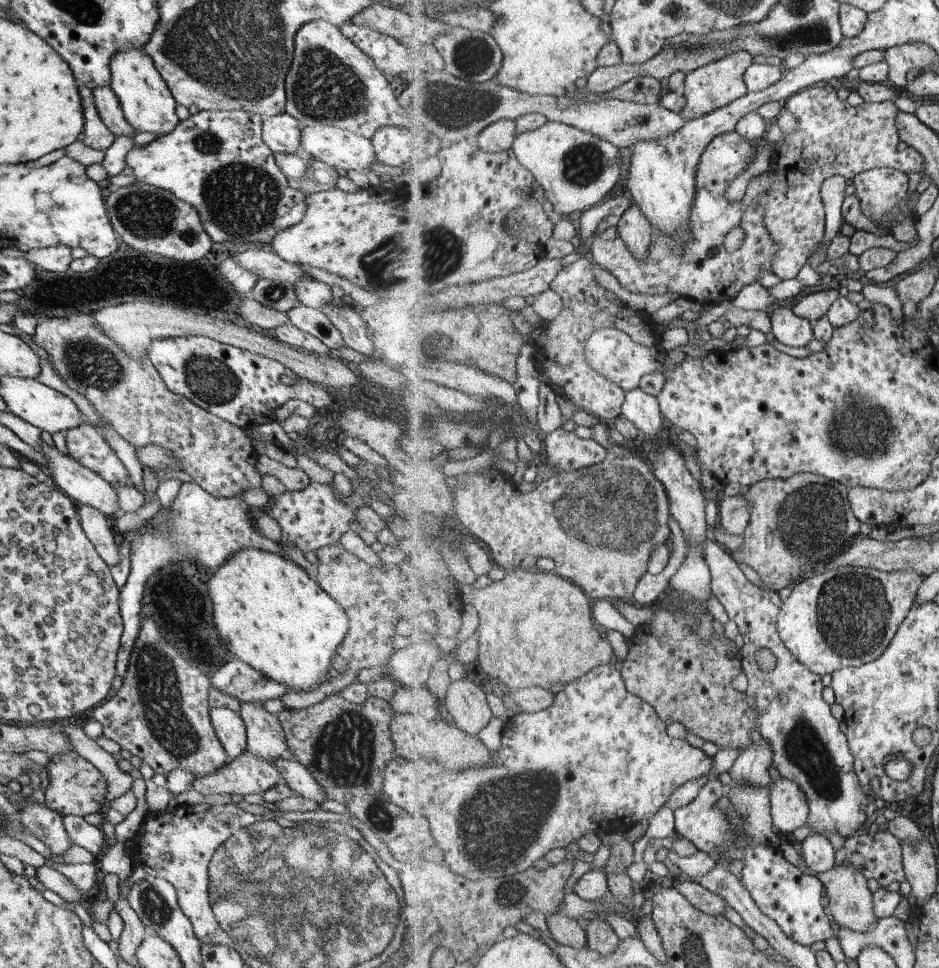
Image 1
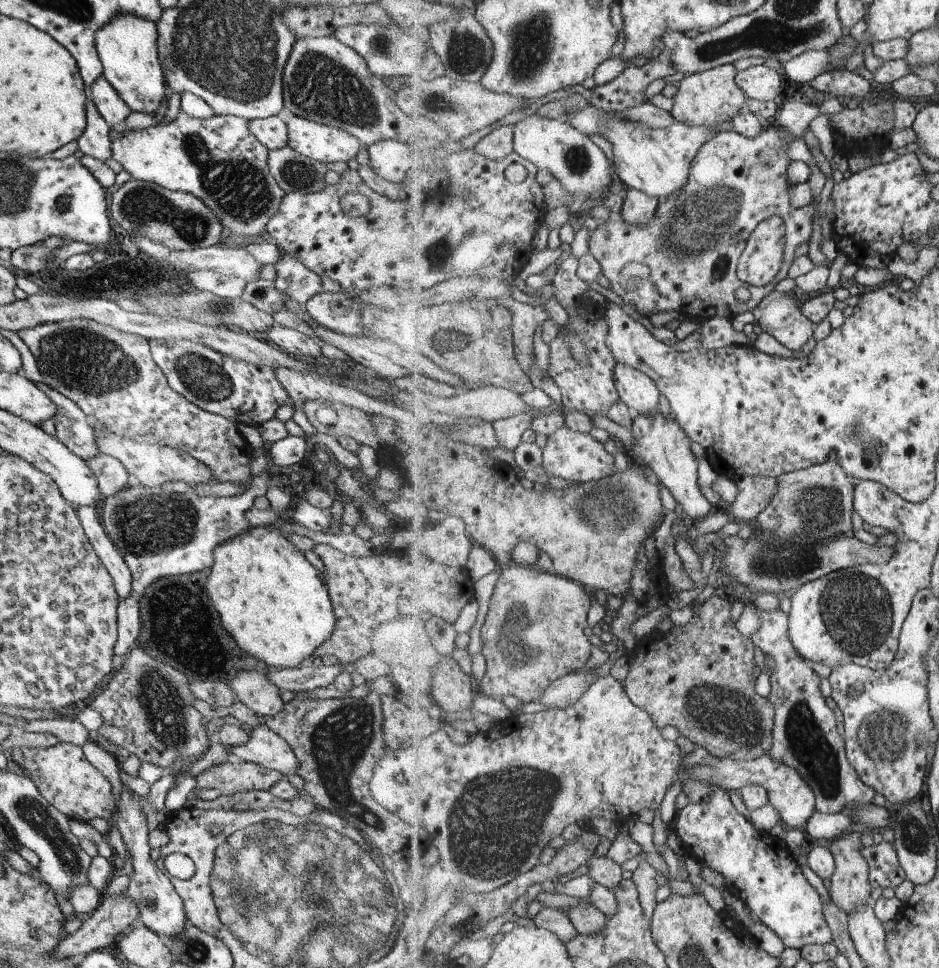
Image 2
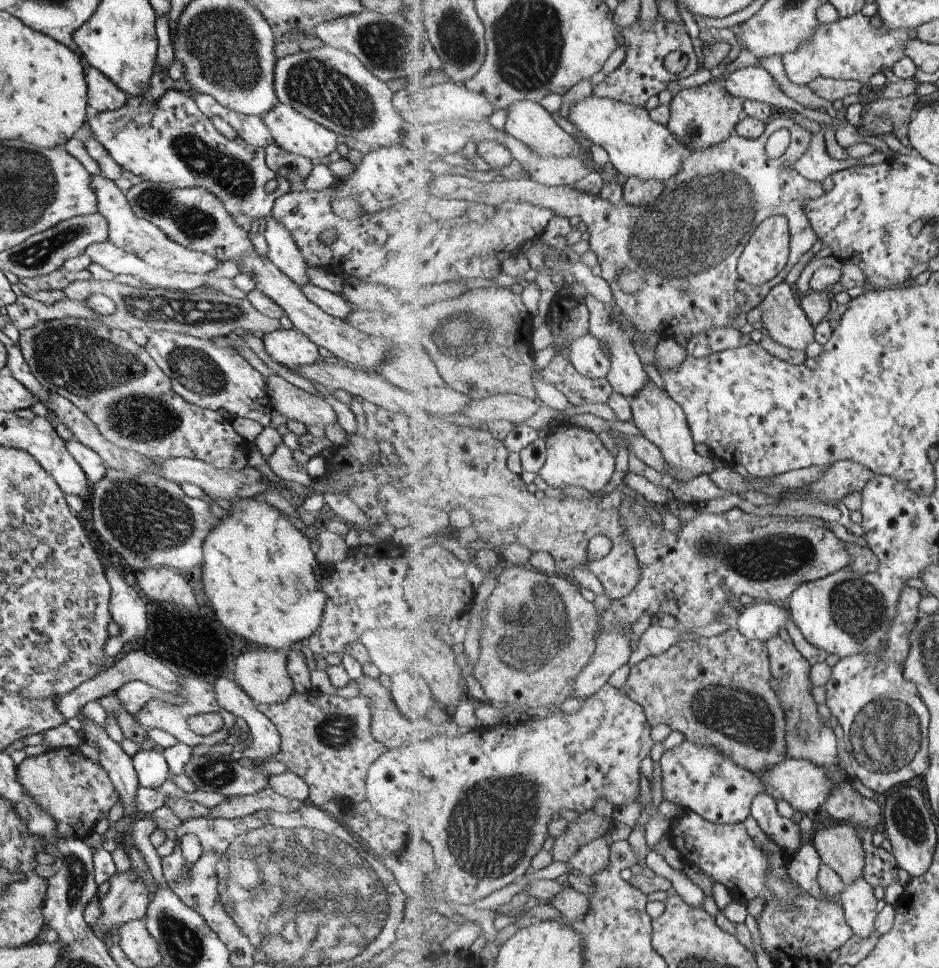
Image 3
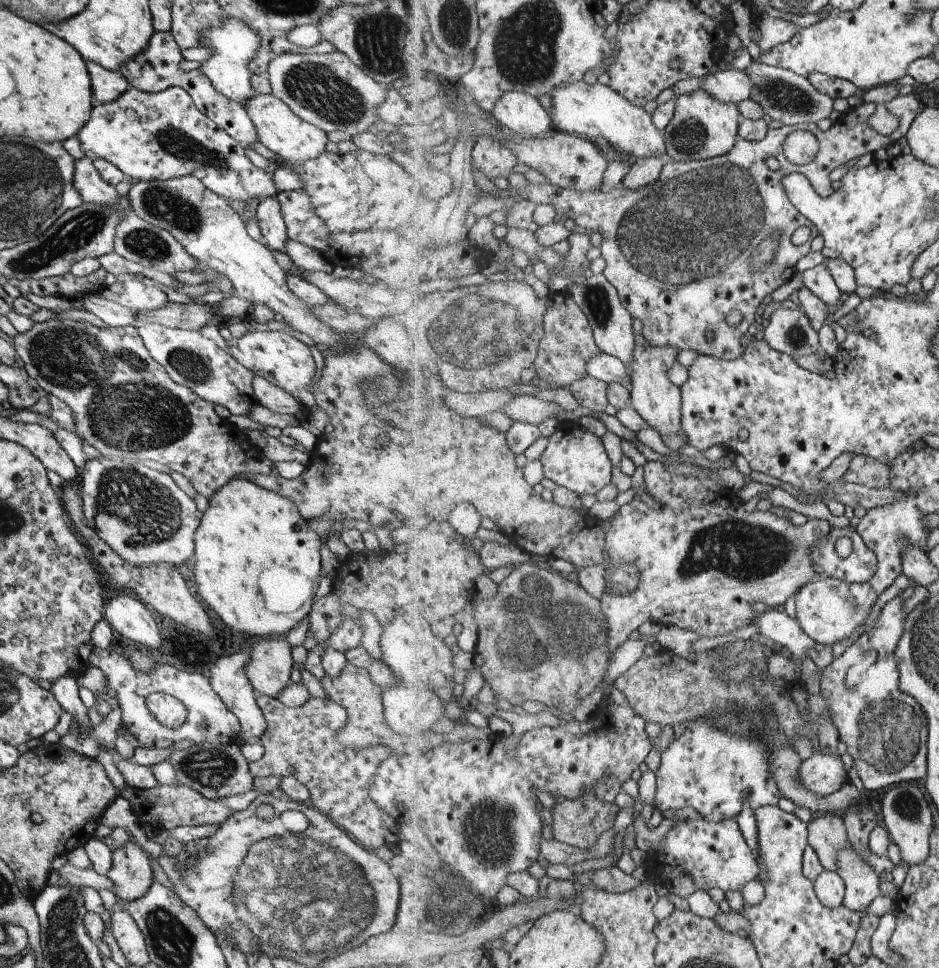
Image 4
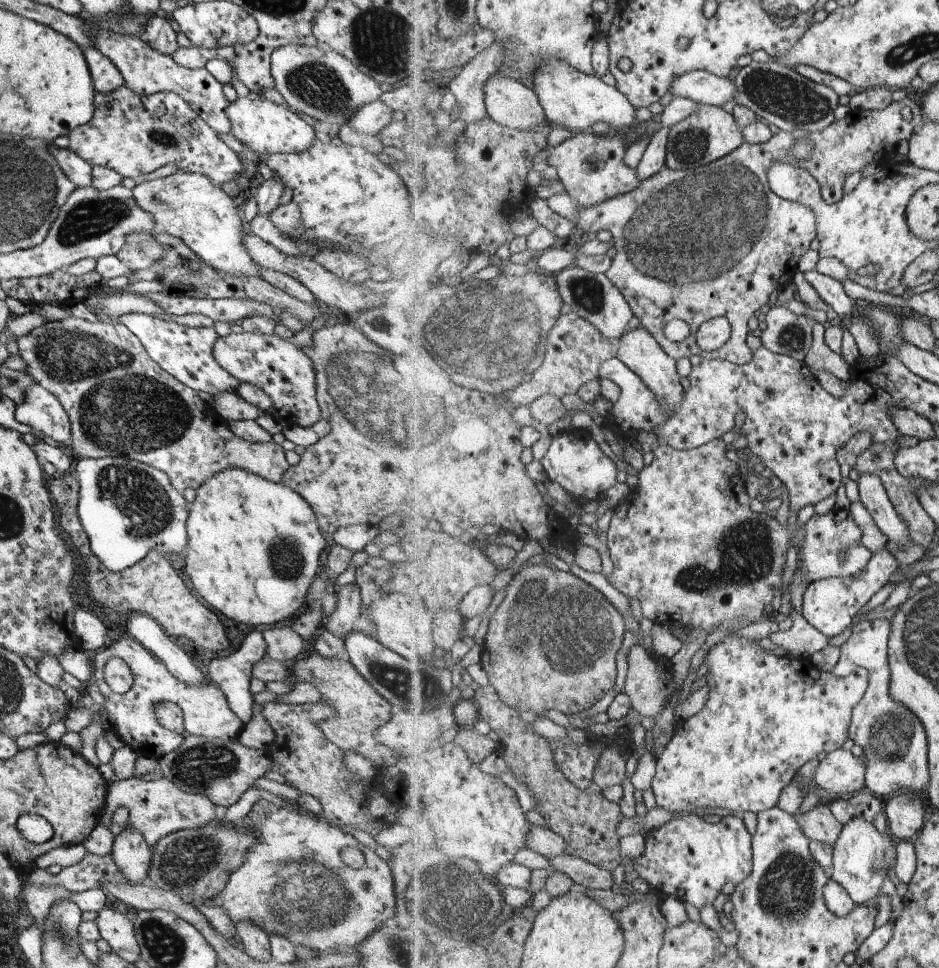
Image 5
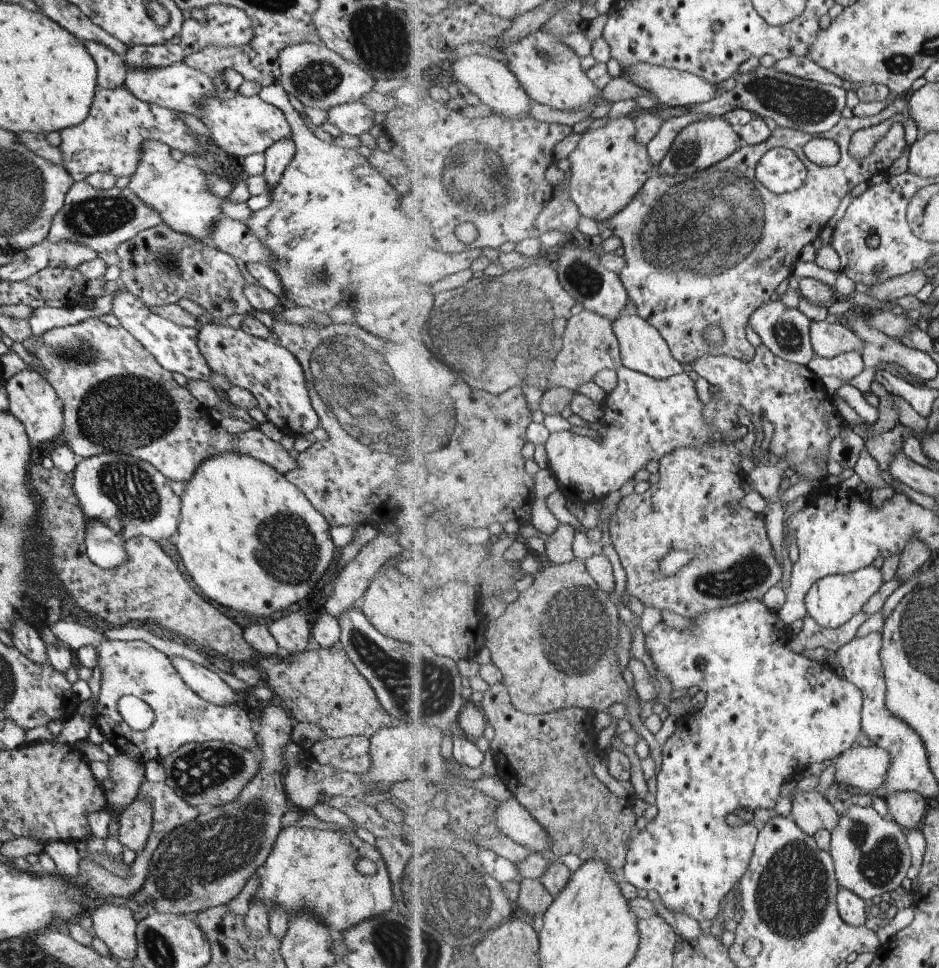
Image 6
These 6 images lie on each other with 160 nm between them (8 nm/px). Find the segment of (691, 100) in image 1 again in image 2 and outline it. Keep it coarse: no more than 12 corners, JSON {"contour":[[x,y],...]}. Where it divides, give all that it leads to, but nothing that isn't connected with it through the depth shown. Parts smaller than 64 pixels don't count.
{"contour":[[738,64],[680,77],[670,113],[717,129],[746,109]]}

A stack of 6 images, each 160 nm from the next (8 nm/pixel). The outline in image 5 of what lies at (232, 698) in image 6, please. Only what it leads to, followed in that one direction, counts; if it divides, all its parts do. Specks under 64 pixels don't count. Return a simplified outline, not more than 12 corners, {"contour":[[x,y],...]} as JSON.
{"contour":[[131,614],[126,634],[181,682],[211,683],[177,641],[147,615]]}

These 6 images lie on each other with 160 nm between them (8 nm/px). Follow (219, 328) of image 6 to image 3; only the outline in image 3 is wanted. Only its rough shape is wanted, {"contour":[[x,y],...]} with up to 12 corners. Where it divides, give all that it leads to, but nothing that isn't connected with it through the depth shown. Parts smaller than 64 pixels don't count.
{"contour":[[293,328],[265,333],[269,358],[289,370],[321,359]]}

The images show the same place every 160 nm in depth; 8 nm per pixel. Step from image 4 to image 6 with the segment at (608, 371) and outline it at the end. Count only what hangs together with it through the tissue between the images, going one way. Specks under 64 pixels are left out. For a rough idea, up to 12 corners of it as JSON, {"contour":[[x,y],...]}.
{"contour":[[625,366],[602,433],[560,431],[550,470],[583,503],[651,460],[725,441],[687,369]]}

